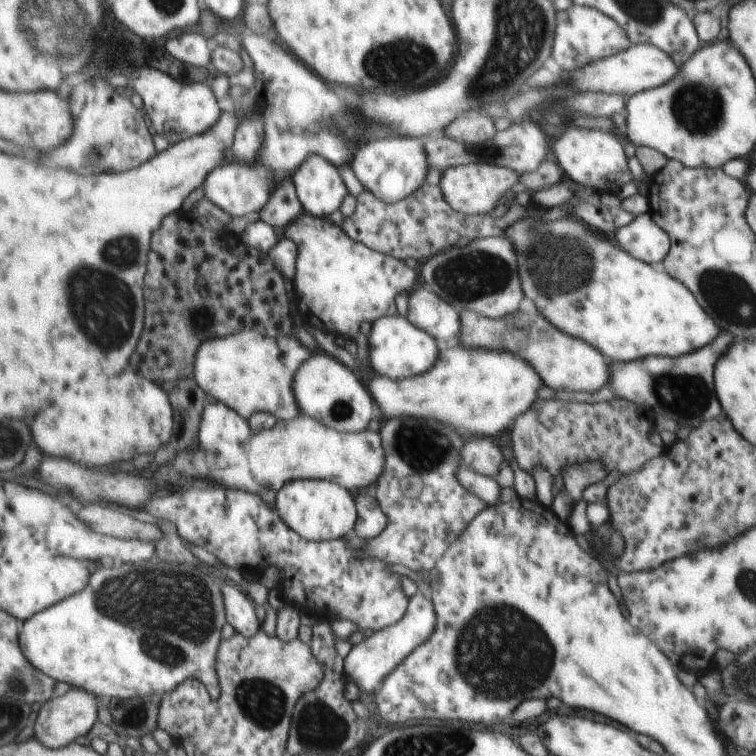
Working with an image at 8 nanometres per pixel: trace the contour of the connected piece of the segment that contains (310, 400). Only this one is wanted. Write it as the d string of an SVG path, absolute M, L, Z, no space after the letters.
M328 353L309 356L293 376L293 396L302 415L320 421L324 426L357 433L366 430L372 418L373 398L365 386L346 366Z

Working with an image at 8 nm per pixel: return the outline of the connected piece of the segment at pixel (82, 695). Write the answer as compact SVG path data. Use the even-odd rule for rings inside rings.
M76 688L62 694L62 696L50 698L41 705L37 719L32 722L35 730L34 737L49 749L66 746L76 740L78 736L84 736L91 731L97 721L99 704L108 706L108 702L91 692Z

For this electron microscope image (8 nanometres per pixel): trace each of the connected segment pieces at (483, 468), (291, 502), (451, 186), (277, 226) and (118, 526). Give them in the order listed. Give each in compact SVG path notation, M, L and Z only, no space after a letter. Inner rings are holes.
M468 436L468 440L459 451L463 467L470 467L479 475L487 477L495 478L499 473L502 453L488 438Z
M318 479L290 481L276 492L274 509L282 522L296 534L308 541L331 541L344 539L353 532L357 510L354 492L346 490L338 483Z
M470 163L443 169L439 187L442 198L454 210L467 215L489 213L492 208L505 200L506 193L519 182L519 175L514 170L495 163Z
M292 179L276 185L269 201L259 210L259 220L275 230L284 230L303 213L303 204L298 200Z
M100 505L75 508L76 514L100 534L117 539L134 539L145 543L157 543L163 536L154 523L136 520L128 511L106 508Z

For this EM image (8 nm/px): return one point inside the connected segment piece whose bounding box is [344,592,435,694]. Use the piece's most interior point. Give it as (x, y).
(369, 661)

